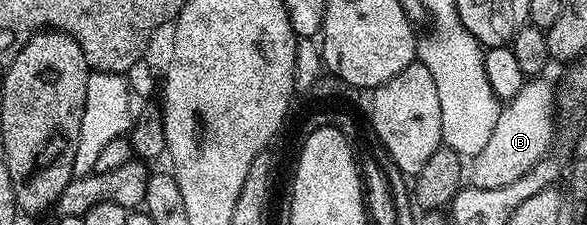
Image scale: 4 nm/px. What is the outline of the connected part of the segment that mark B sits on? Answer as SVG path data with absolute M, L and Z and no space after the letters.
M545 78L526 79L523 90L519 90L519 94L515 94L515 98L502 107L499 122L495 122L495 130L491 130L487 146L483 146L483 150L472 157L472 187L502 188L523 178L523 174L543 160L550 137L549 112L554 104L553 88Z

